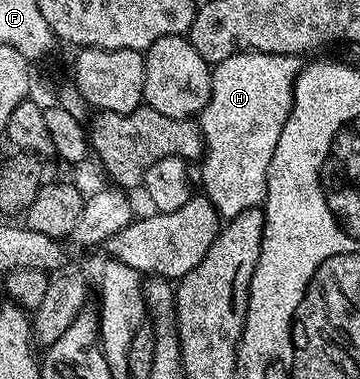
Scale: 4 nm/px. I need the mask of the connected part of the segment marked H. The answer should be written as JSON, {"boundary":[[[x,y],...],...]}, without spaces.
{"boundary":[[[243,51],[212,67],[210,101],[198,116],[204,136],[198,183],[204,186],[202,194],[214,205],[221,220],[233,219],[238,213],[263,204],[270,157],[278,149],[282,125],[288,120],[292,90],[301,66],[301,60],[294,55]]]}

